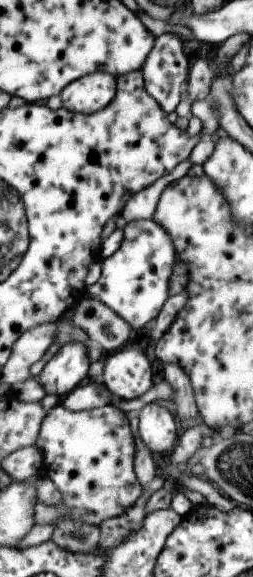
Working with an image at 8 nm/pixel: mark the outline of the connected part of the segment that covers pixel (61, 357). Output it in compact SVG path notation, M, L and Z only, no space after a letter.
M68 342L58 347L34 379L43 386L46 395L62 398L75 386L87 381L90 364L82 343Z

